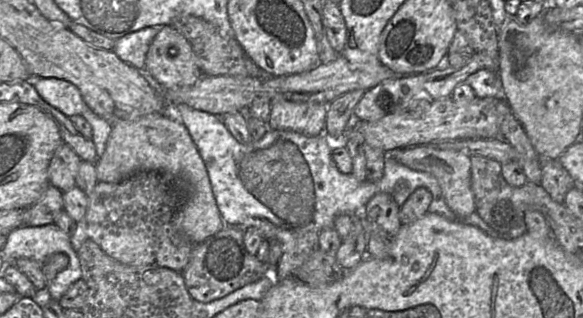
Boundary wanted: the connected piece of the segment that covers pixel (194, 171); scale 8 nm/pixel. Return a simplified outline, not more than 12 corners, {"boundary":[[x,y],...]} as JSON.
{"boundary":[[173,105],[111,125],[98,182],[143,171],[184,181],[177,226],[223,227],[203,159]]}

